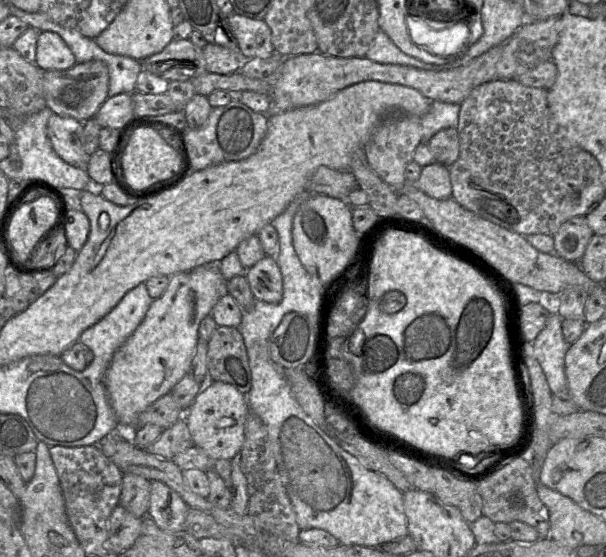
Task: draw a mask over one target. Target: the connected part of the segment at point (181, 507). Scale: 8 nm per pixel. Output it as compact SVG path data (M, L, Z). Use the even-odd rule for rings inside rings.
M153 481L151 483L150 505L147 516L164 531L180 532L189 507L181 496L166 484Z

